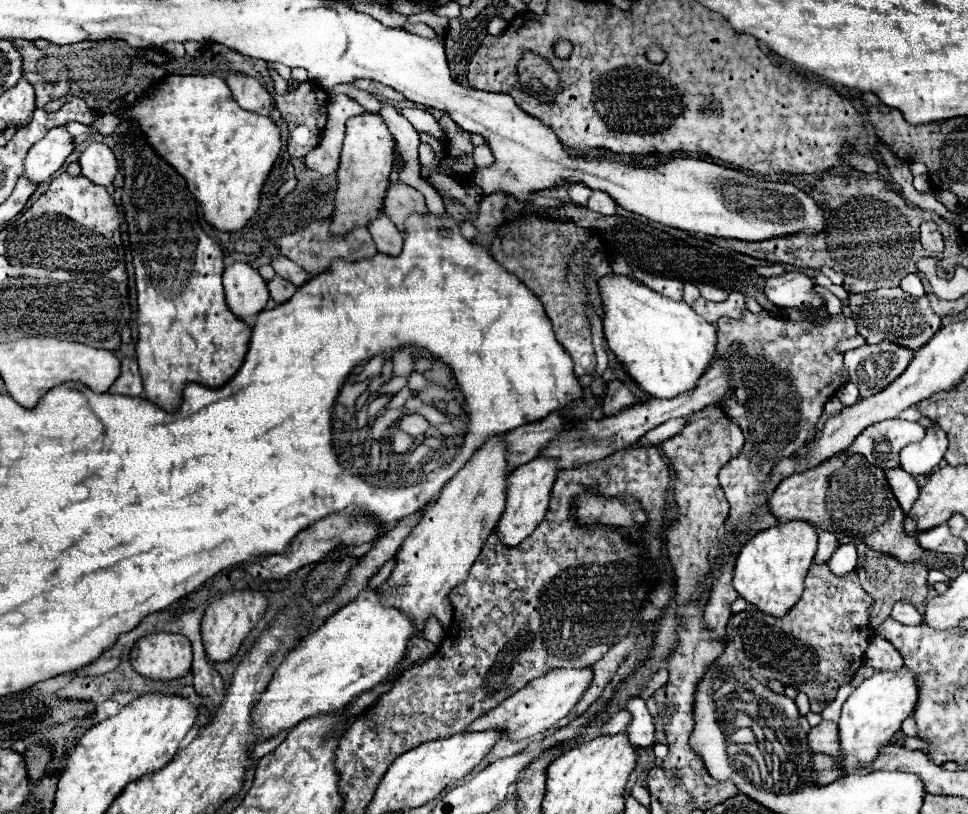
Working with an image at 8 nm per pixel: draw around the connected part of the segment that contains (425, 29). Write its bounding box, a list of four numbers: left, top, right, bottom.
[403,20,433,38]

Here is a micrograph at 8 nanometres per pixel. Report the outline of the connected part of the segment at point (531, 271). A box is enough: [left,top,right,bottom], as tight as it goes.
[491,216,613,376]

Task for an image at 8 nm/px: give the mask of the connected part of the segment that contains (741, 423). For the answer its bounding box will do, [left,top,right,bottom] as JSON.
[717,312,857,528]

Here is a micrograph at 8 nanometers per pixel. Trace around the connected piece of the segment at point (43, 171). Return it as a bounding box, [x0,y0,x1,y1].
[23,126,73,184]

